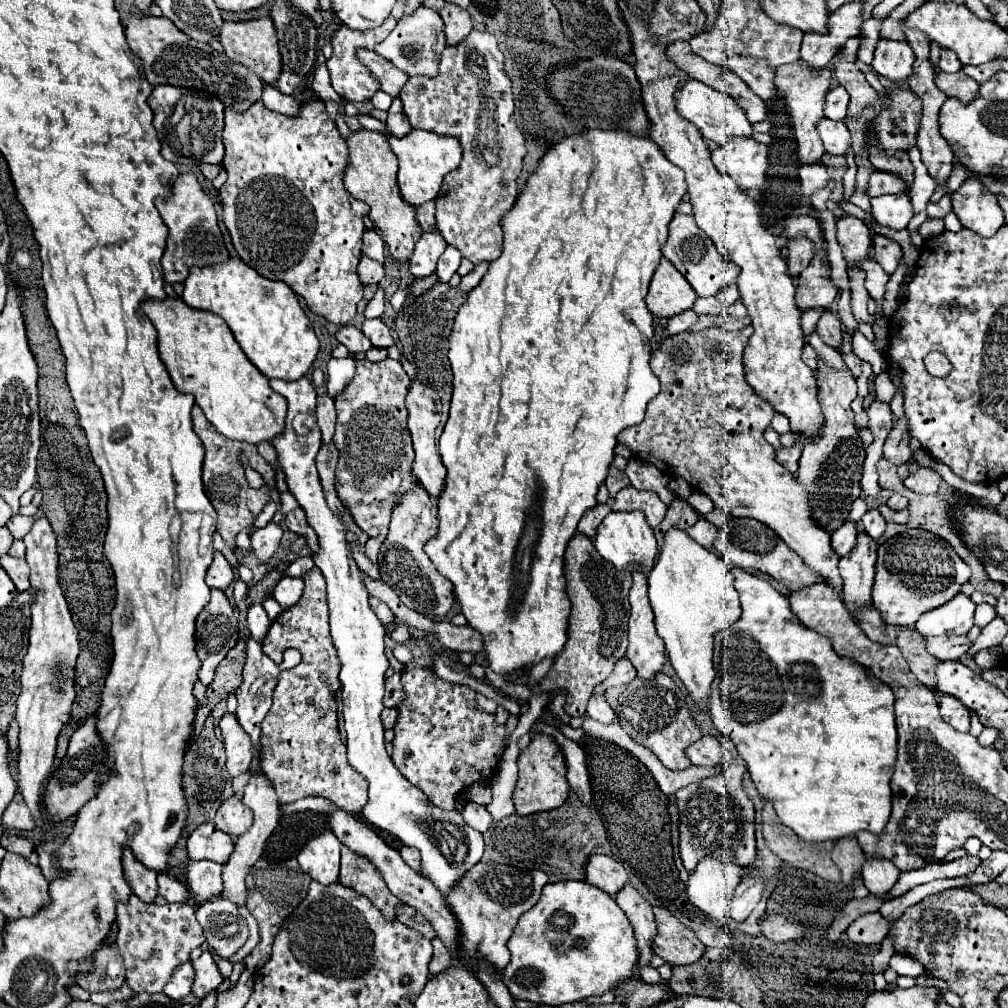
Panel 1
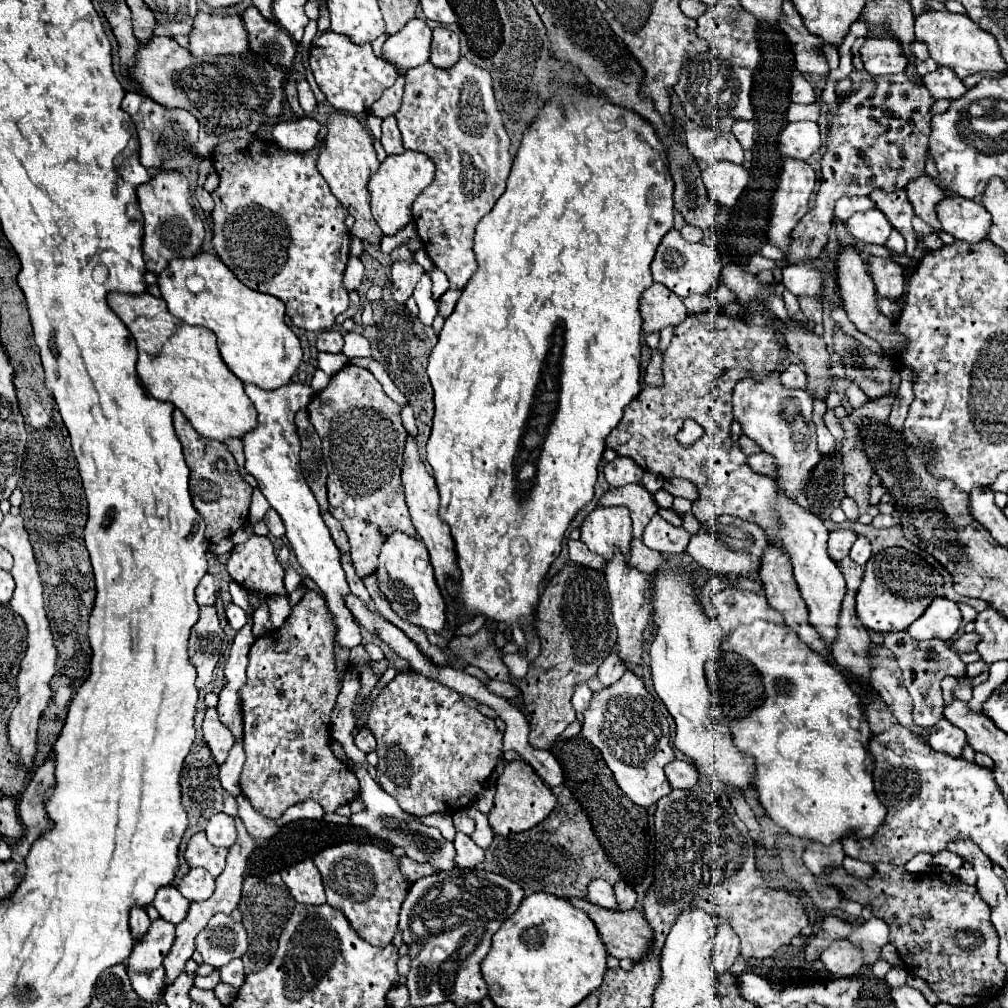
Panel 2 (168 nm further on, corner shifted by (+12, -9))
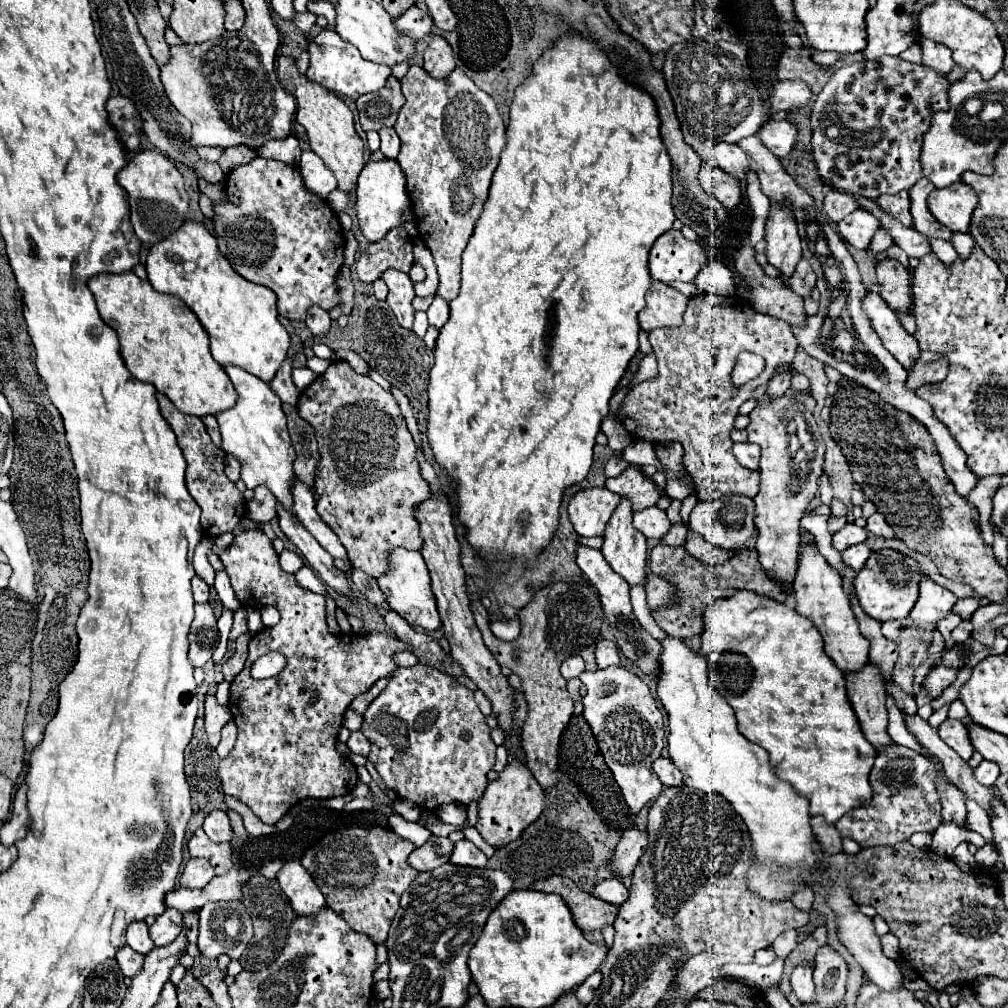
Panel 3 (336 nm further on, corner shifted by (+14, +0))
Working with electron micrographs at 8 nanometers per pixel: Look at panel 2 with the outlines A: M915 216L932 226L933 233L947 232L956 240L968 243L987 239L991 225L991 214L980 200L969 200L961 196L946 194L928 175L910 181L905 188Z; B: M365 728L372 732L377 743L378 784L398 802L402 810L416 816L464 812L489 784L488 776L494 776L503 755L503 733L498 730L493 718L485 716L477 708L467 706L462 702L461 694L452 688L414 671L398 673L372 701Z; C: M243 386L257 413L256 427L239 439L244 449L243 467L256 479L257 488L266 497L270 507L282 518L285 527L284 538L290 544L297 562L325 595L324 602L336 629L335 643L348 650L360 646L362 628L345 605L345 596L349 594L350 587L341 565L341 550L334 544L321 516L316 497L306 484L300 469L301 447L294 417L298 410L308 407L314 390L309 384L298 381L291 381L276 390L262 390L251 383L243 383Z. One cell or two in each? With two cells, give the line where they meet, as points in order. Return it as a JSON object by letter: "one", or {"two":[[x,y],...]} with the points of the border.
{"A":{"two":[[947,194],[934,208],[938,224],[942,230]]},"B":"one","C":"one"}

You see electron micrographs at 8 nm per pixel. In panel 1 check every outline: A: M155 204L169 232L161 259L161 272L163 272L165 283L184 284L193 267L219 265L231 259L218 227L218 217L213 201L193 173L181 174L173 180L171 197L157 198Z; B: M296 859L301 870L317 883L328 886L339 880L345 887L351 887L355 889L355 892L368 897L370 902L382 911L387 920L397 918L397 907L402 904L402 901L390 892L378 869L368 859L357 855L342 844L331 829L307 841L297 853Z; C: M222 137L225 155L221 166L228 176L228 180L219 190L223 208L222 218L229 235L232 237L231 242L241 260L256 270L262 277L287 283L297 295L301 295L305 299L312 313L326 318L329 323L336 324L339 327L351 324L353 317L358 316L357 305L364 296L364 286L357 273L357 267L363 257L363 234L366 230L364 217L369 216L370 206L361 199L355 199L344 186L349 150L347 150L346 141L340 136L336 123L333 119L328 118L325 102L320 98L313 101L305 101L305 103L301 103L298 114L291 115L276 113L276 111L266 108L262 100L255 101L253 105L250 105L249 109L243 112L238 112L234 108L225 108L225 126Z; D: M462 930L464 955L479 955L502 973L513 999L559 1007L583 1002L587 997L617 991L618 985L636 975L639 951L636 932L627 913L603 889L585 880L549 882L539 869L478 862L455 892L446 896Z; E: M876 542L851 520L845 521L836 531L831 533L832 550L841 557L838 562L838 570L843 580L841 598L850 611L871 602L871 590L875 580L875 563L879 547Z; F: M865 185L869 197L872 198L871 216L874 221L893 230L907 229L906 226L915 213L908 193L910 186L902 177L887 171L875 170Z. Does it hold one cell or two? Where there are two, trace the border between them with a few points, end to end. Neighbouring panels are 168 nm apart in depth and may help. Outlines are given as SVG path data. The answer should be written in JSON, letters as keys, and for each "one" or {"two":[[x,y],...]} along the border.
{"A":"one","B":{"two":[[343,844],[340,848],[339,879]]},"C":"one","D":{"two":[[548,881],[537,901],[515,924],[506,943],[510,957],[502,972]]},"E":{"two":[[860,528],[857,531],[855,543],[841,557]]},"F":{"two":[[907,191],[887,193],[872,198]]}}

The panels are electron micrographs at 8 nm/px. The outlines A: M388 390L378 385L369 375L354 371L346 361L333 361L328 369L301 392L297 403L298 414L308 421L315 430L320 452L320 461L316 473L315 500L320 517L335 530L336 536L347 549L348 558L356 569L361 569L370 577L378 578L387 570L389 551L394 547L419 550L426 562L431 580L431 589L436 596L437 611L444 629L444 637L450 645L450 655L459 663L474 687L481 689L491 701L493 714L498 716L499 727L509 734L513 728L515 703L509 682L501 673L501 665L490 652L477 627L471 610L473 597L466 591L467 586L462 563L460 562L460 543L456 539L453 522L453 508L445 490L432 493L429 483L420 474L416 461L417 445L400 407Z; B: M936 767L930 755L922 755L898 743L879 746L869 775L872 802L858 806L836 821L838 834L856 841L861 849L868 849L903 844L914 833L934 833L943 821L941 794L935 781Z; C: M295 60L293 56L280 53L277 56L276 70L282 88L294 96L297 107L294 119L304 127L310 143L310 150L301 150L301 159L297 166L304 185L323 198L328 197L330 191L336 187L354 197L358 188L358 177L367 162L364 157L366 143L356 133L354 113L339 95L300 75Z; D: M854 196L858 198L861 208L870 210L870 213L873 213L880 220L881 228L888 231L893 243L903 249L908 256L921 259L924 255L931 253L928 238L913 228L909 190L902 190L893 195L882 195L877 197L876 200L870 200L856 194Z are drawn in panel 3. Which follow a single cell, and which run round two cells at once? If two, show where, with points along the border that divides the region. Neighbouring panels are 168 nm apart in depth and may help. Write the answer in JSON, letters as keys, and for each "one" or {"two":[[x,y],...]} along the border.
{"A":{"two":[[430,491],[414,509],[413,513],[422,541],[419,550]]},"B":"one","C":{"two":[[310,150],[331,172],[336,179],[337,186]]},"D":{"two":[[875,200],[885,212],[904,226],[912,227]]}}

